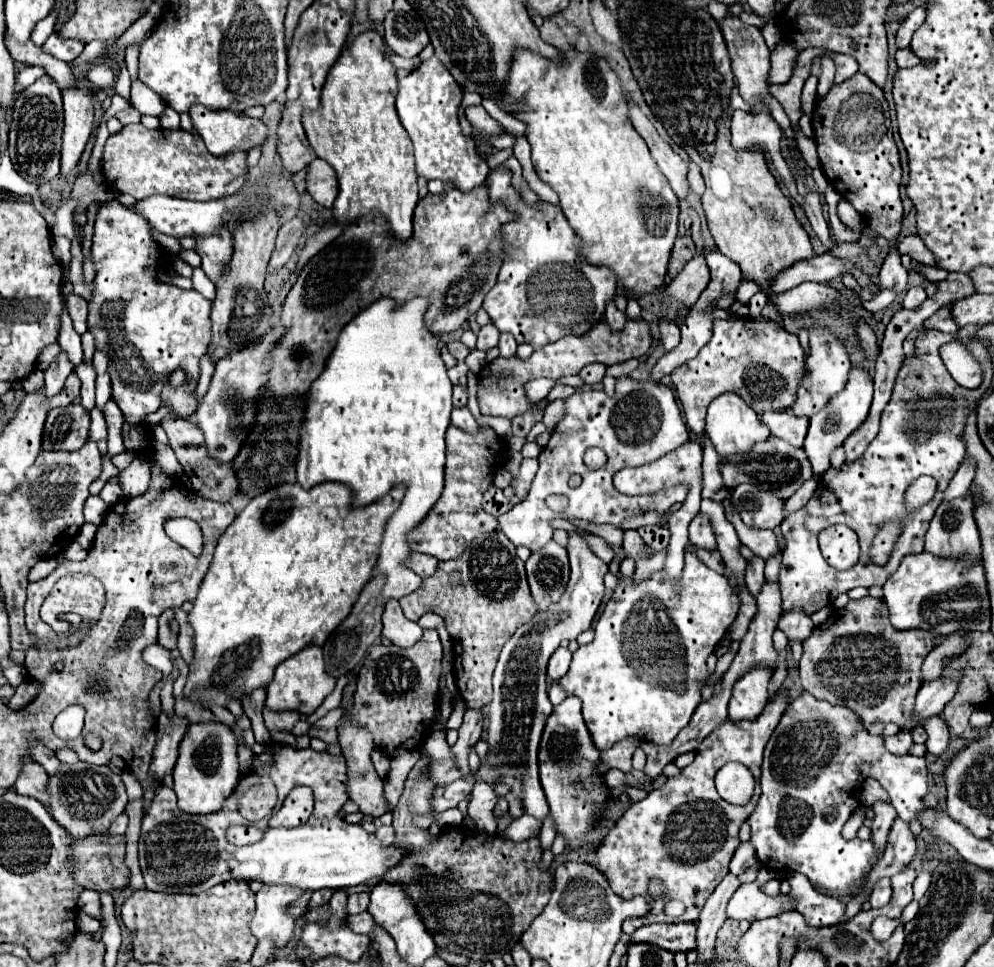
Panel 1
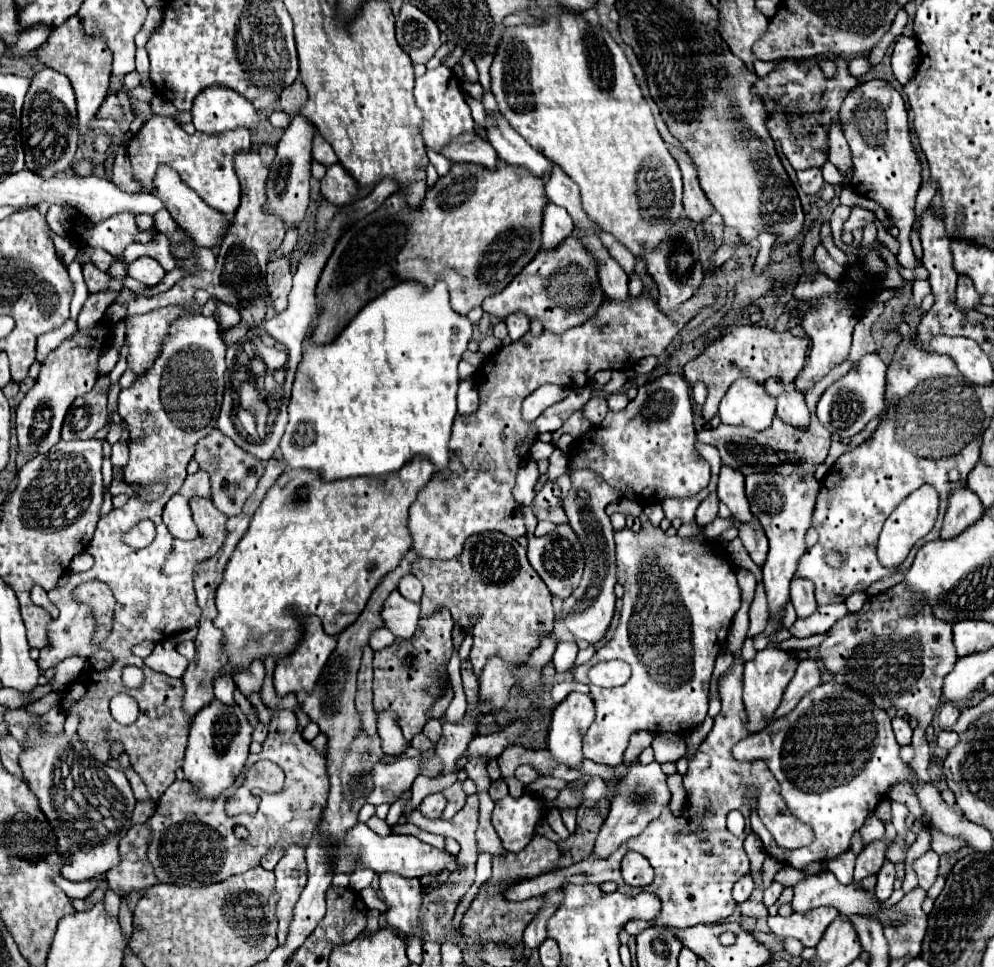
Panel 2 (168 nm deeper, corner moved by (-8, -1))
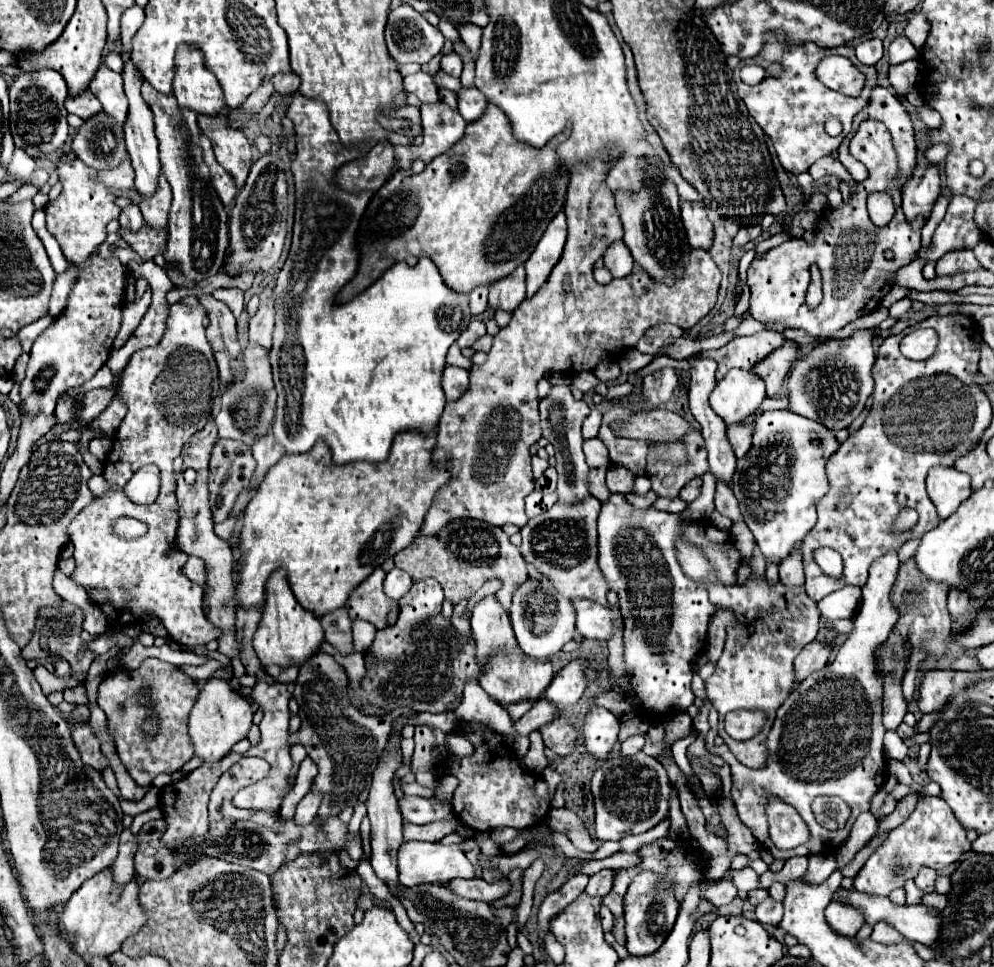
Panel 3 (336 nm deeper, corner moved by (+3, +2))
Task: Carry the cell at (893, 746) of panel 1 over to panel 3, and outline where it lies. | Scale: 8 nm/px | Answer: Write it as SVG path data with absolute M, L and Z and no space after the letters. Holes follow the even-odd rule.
M885 683L885 695L883 695L883 725L889 731L895 731L903 715L907 713L907 703L903 701L901 683Z

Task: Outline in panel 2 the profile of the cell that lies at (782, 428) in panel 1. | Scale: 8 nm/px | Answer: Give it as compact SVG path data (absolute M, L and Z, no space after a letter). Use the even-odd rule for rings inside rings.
M768 378L766 390L778 400L776 414L782 418L782 422L790 426L808 426L810 422L810 412L804 404L804 394L792 386L784 386L780 378Z

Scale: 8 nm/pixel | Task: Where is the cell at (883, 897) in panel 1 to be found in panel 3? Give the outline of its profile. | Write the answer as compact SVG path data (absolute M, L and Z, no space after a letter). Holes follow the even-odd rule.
M921 797L917 809L911 817L895 827L887 841L867 859L867 863L855 875L855 885L859 891L869 895L889 895L893 889L903 887L907 879L913 879L919 865L933 869L943 869L949 863L957 861L965 851L971 849L971 843L965 835L965 829L955 819L953 811L941 797Z

